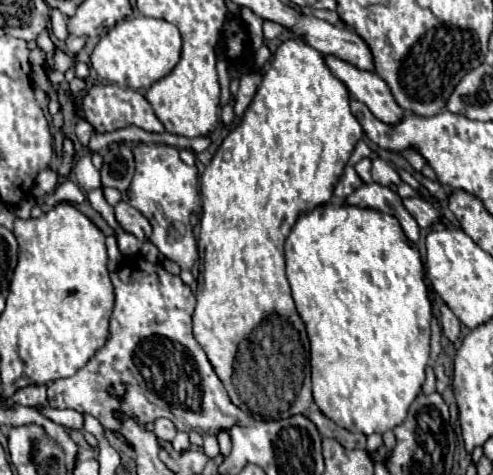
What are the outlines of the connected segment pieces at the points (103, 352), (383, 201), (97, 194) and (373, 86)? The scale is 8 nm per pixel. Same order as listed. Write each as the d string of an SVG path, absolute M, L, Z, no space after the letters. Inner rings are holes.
M140 255L110 273L110 279L116 301L108 341L76 375L48 385L48 405L94 415L110 431L118 431L118 419L112 415L114 407L138 415L140 423L154 423L158 417L168 417L178 429L184 427L184 431L198 433L218 433L234 423L252 425L254 419L230 401L204 349L192 335L196 297L190 287L180 277L170 275L160 263L148 263ZM142 369L148 369L150 375L146 377ZM110 383L130 385L122 403L106 395Z
M364 183L344 203L354 203L358 207L374 207L376 211L390 211L390 215L394 215L402 223L402 229L406 231L406 237L412 243L418 241L416 219L406 211L400 195L394 193L390 187L384 187L380 183Z
M98 187L98 189L92 189L92 191L88 191L86 193L86 197L88 197L88 201L90 201L90 205L108 221L108 225L112 225L114 229L116 229L116 233L122 233L120 231L120 227L118 227L118 223L116 223L116 219L114 219L114 209L112 209L112 205L108 205L108 201L104 199L104 193L102 193L102 187Z
M332 55L326 57L326 65L348 87L350 95L362 101L376 119L386 125L396 125L404 119L404 109L392 97L386 81L380 79L376 73L358 71L356 67L350 67L350 63L342 63Z

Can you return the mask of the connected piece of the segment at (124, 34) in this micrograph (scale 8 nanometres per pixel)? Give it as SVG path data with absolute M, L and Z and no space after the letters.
M132 17L118 21L94 47L90 65L108 83L128 89L148 89L152 83L168 75L180 59L182 39L178 29L162 19Z

